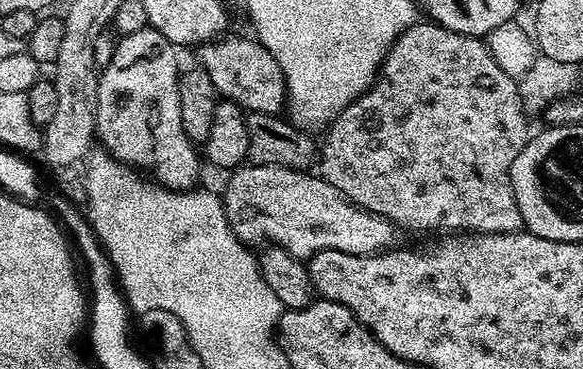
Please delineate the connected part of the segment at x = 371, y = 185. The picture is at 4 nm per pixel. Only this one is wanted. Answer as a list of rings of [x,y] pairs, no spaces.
[[[417,20],[413,26],[406,28],[406,32],[396,37],[370,89],[361,98],[354,99],[327,127],[323,135],[324,142],[322,138],[322,145],[318,150],[318,174],[334,188],[338,188],[338,192],[342,192],[342,196],[346,196],[354,205],[382,216],[401,231],[436,230],[441,226],[444,232],[514,234],[523,227],[524,221],[514,200],[510,168],[514,164],[514,156],[522,152],[522,148],[529,140],[528,121],[529,115],[525,113],[523,102],[519,99],[517,79],[510,77],[496,63],[484,38],[471,38],[469,34],[450,32],[431,20]]]

